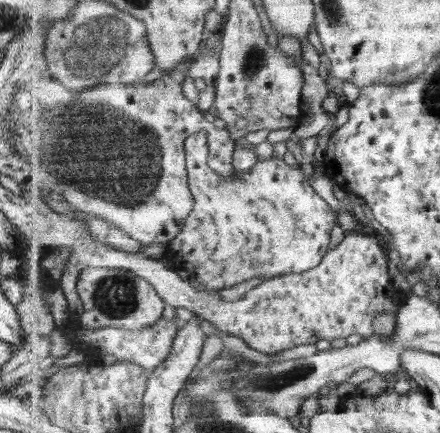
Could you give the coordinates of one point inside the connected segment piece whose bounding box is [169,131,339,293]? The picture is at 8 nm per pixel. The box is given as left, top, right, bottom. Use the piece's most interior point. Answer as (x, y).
(266, 222)

